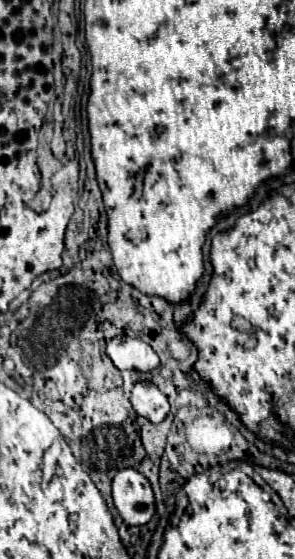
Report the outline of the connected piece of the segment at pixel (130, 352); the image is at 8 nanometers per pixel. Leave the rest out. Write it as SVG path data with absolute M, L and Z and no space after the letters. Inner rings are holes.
M130 336L112 338L106 352L118 370L132 368L140 372L150 372L160 366L158 354L146 342L130 338Z

